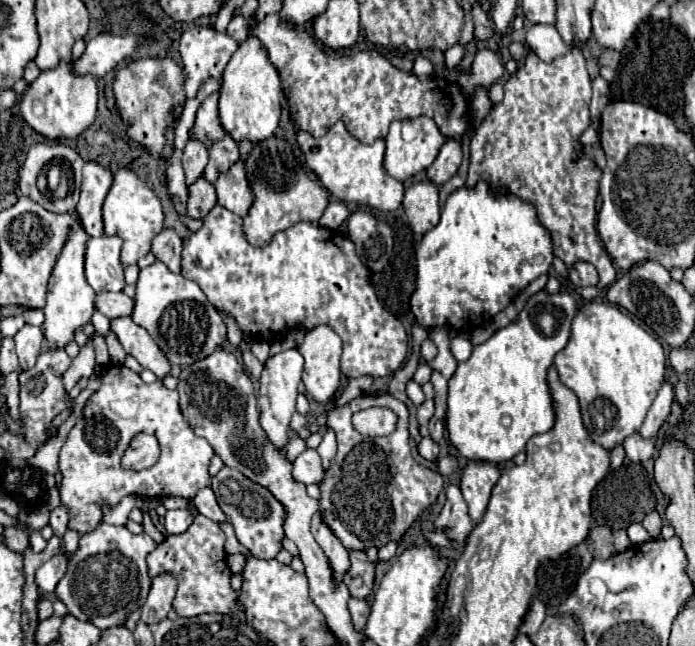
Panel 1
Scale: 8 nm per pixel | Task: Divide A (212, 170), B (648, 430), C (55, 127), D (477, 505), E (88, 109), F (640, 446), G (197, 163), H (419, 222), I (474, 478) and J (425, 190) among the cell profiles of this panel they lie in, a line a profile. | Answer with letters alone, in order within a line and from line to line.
A
B
C E
D I
F
G
H J

